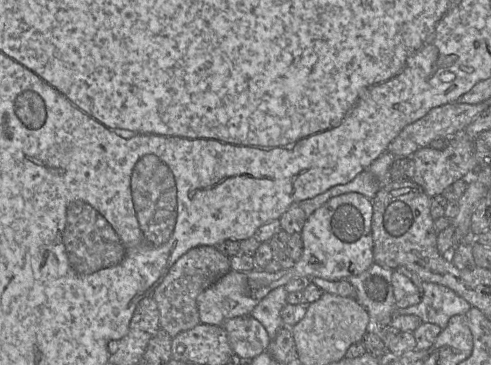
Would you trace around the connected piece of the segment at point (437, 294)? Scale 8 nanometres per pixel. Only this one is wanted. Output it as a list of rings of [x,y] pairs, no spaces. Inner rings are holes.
[[[423,282],[421,301],[413,306],[395,309],[396,315],[415,315],[422,323],[431,323],[444,329],[451,317],[465,315],[471,305],[451,289],[436,283]]]

